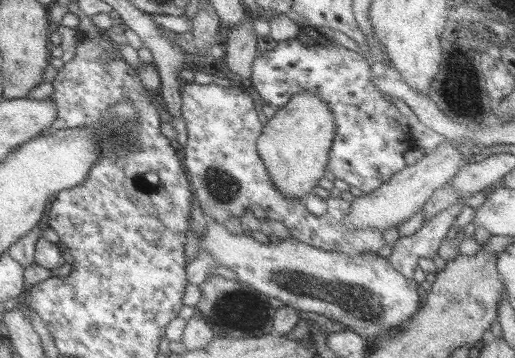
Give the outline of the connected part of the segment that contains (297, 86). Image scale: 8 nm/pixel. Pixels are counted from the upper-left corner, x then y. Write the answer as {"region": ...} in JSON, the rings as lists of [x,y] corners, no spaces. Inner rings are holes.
{"region":[[[293,38],[289,41],[278,42],[273,49],[264,52],[255,62],[251,63],[248,83],[257,96],[273,109],[279,109],[287,104],[291,96],[298,92],[313,92],[315,96],[318,96],[318,99],[330,109],[335,125],[326,170],[337,180],[361,191],[361,194],[370,194],[406,166],[403,155],[406,150],[409,151],[415,147],[407,127],[407,119],[397,111],[392,103],[385,100],[385,95],[383,96],[370,81],[372,77],[370,73],[374,70],[370,61],[335,41],[323,41],[319,44],[301,42]]]}

